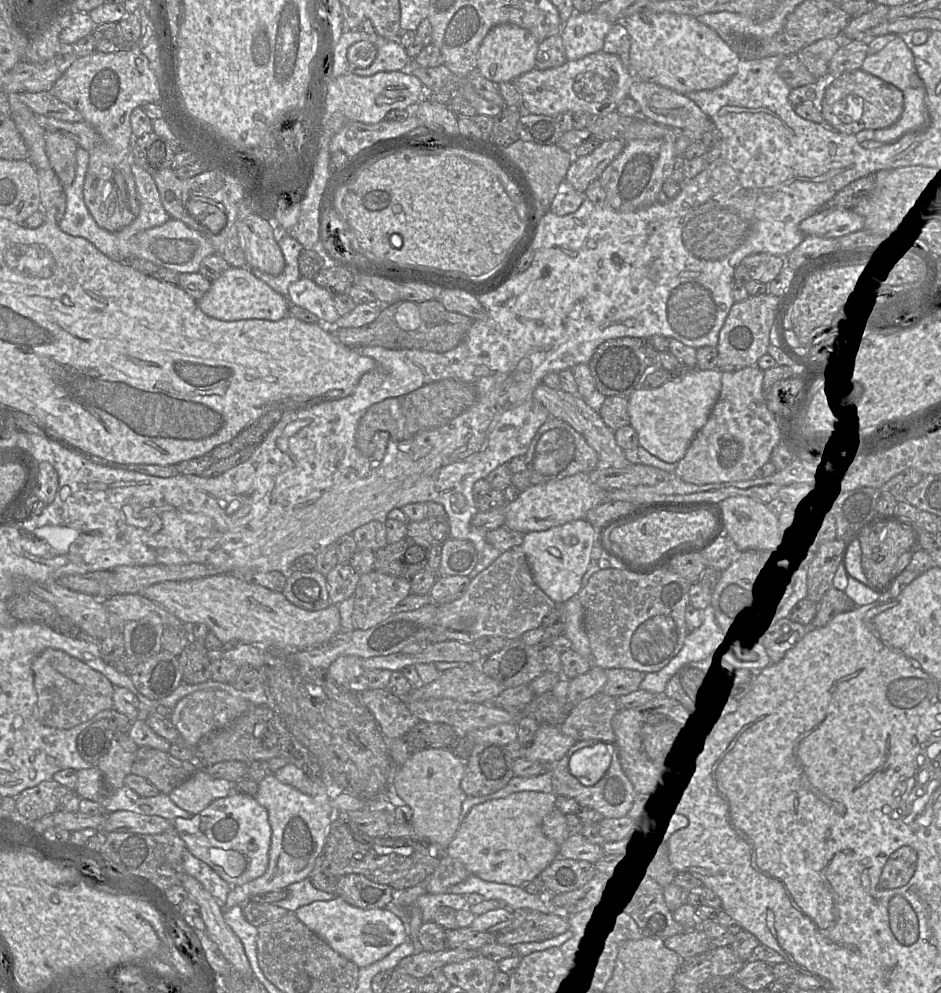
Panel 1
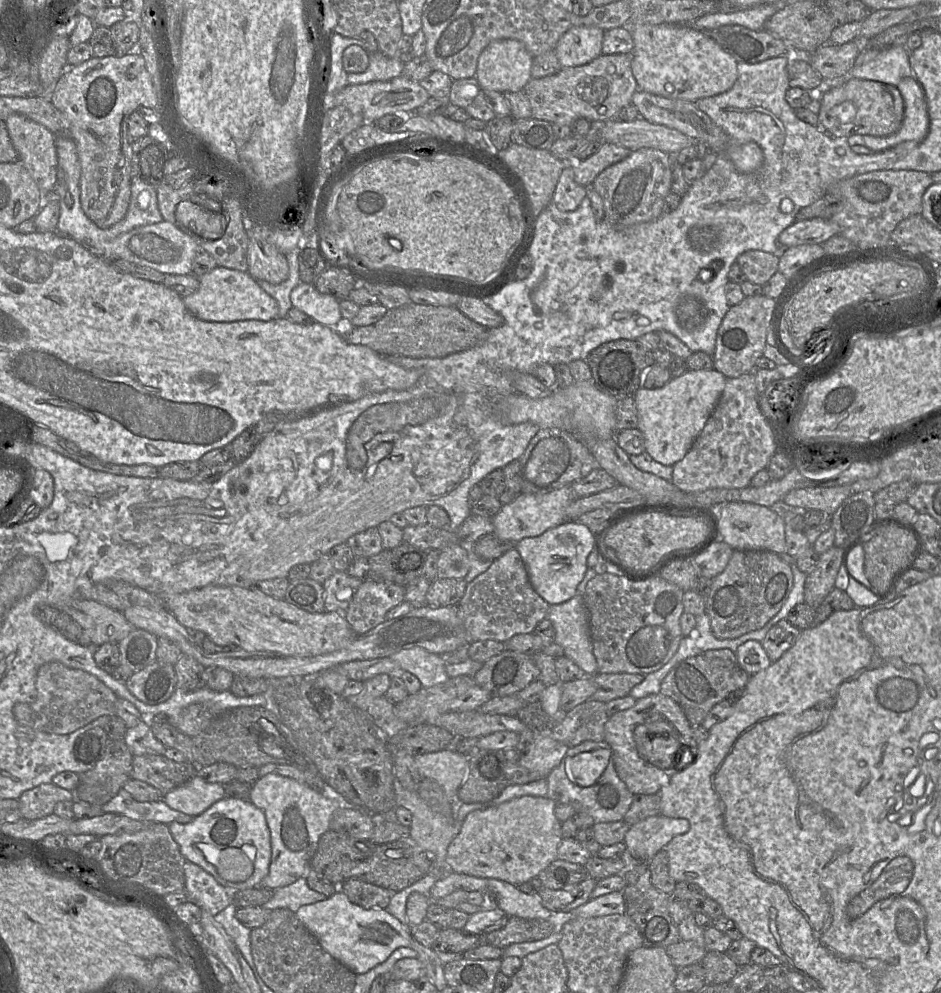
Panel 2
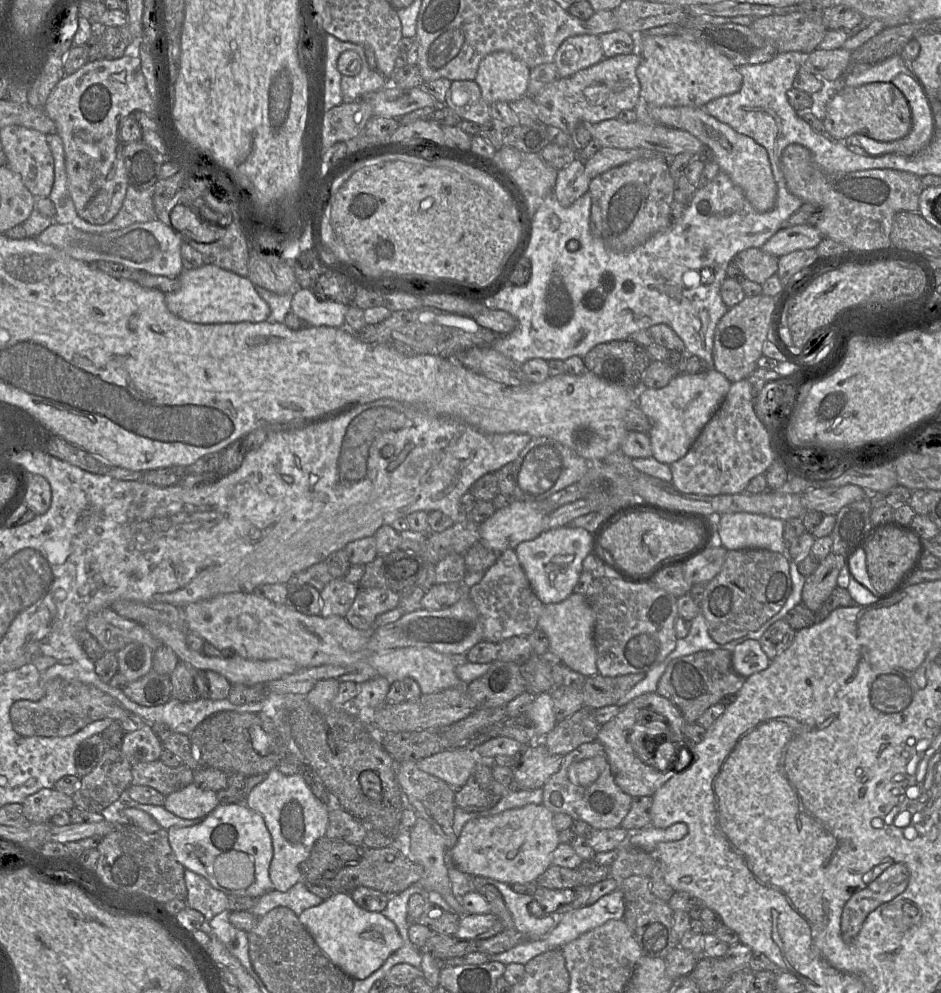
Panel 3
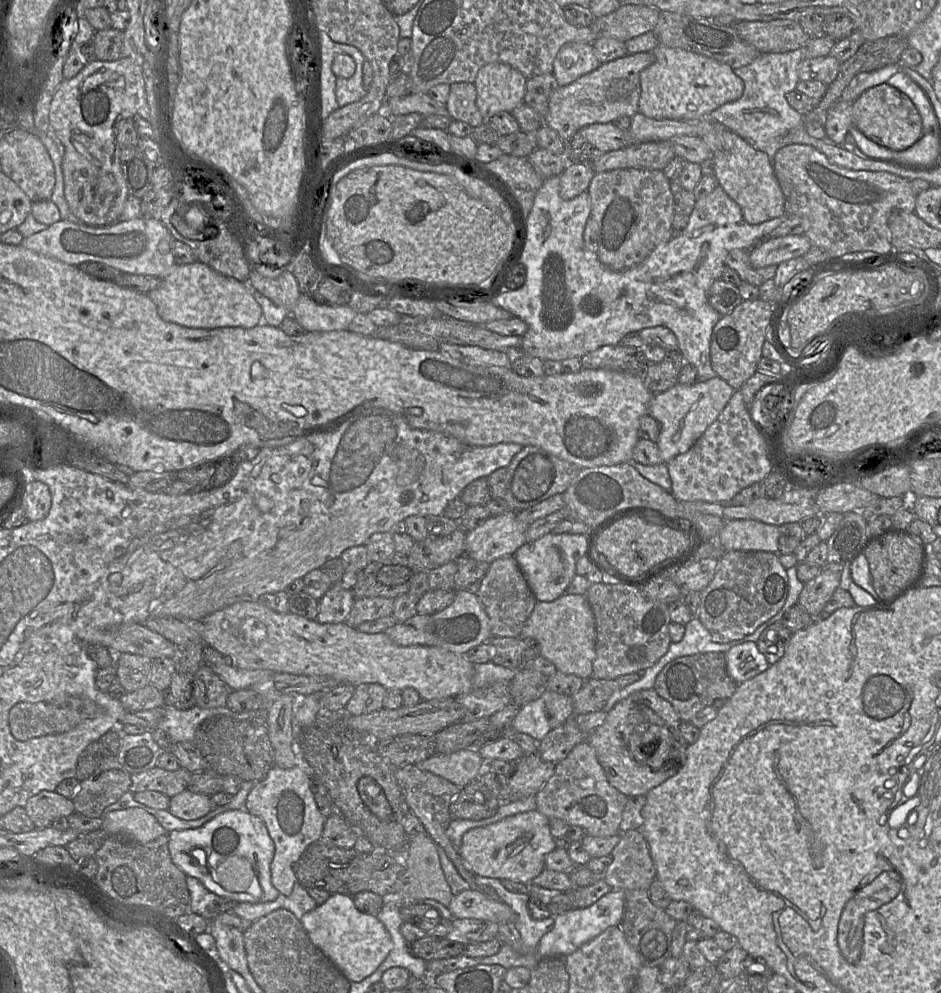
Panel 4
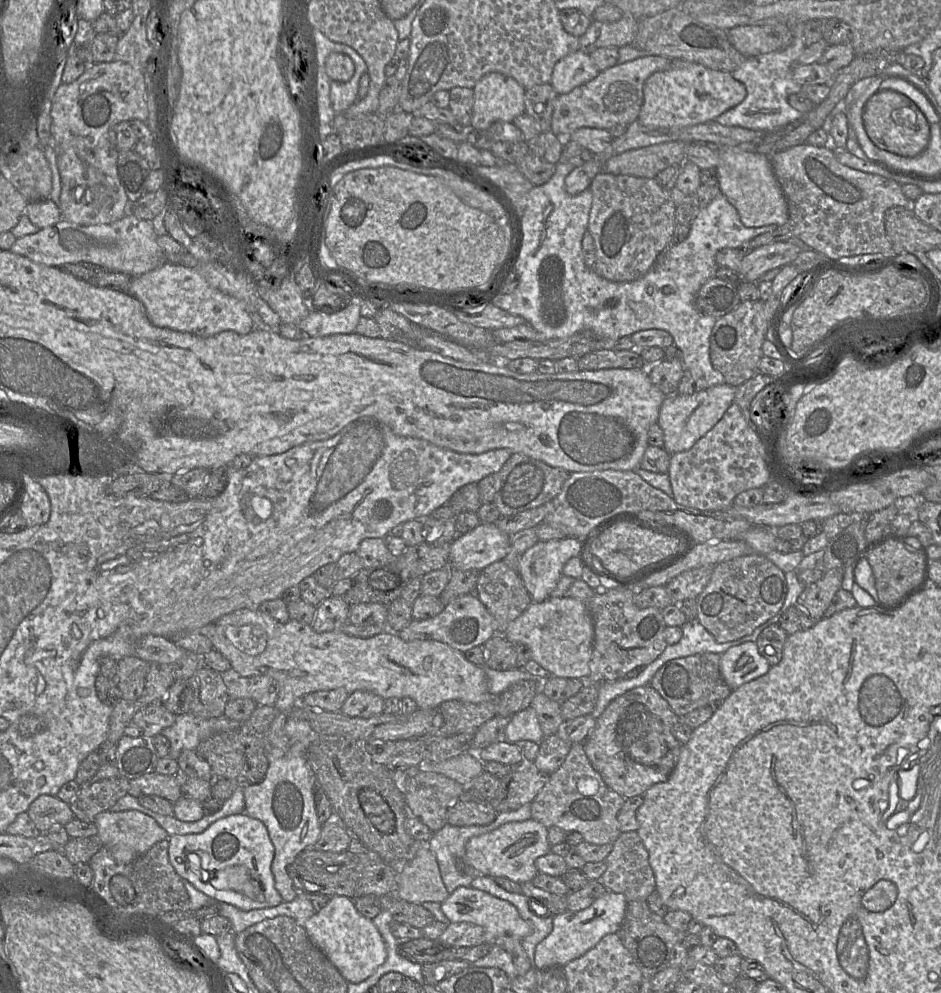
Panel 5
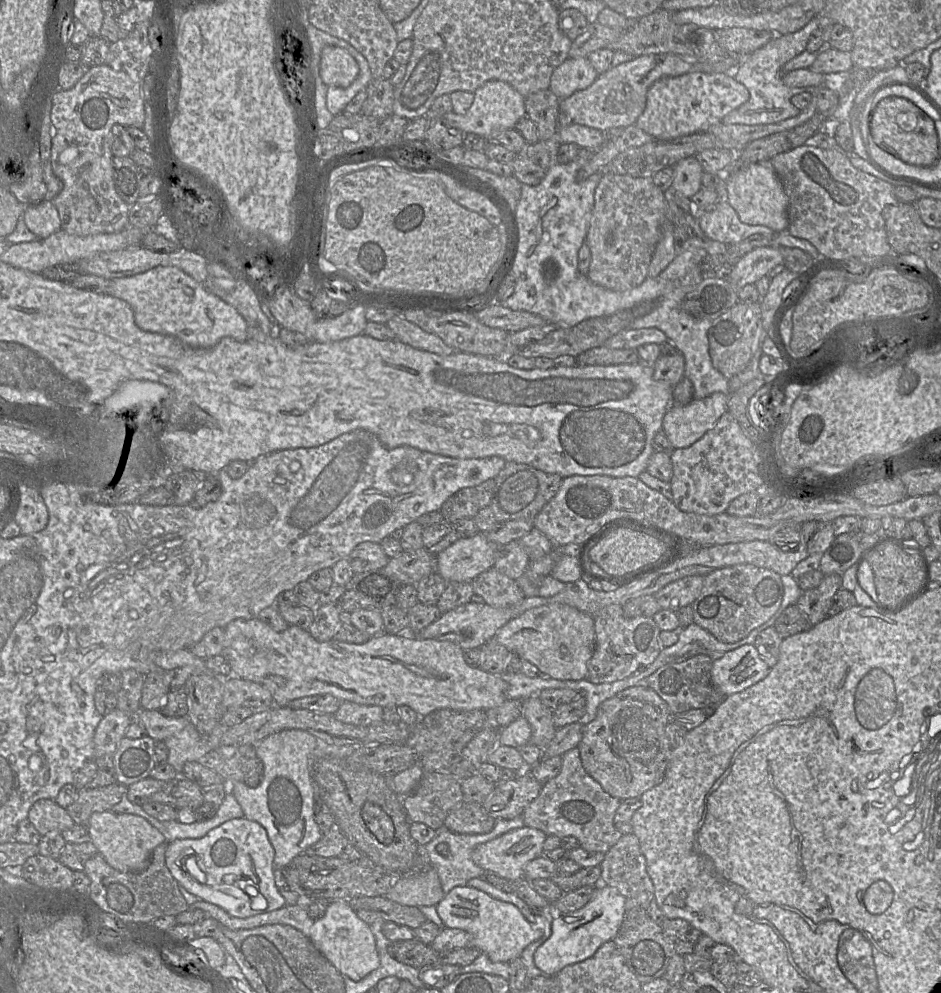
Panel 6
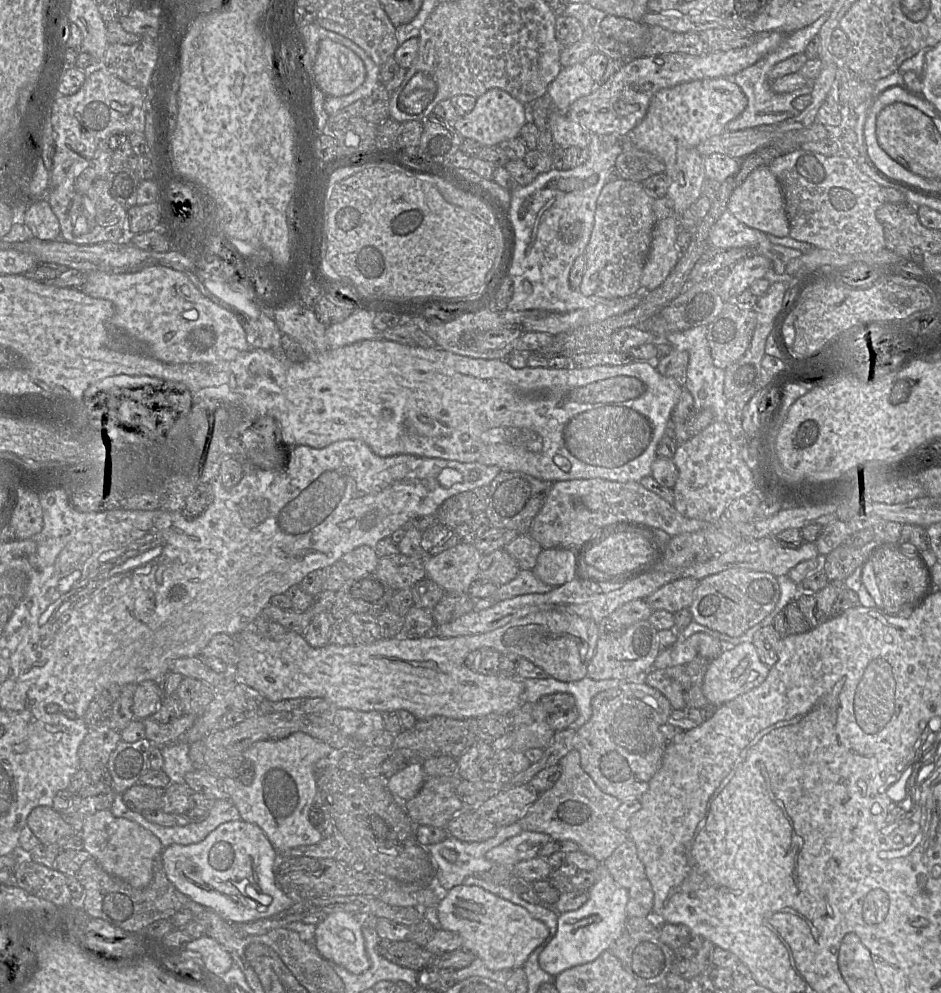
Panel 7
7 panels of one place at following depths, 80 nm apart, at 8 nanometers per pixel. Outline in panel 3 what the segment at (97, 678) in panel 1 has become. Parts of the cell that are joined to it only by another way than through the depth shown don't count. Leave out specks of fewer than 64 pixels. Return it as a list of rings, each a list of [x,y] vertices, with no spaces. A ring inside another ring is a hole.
[[[55,678],[46,687],[44,696],[36,701],[15,701],[9,710],[13,729],[21,736],[63,737],[74,734],[99,719],[122,720],[129,711],[122,703],[91,684]]]

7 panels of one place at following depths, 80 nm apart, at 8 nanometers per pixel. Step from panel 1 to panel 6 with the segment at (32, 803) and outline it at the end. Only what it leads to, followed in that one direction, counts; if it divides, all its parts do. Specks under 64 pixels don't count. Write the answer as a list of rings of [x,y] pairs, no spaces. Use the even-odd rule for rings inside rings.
[[[50,799],[36,801],[29,810],[28,819],[41,836],[62,832],[75,824],[67,810]]]

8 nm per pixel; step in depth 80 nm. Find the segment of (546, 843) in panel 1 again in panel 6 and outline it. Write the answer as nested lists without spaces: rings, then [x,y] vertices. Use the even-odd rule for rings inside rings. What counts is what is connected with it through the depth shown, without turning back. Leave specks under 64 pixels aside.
[[[523,826],[478,845],[472,860],[485,872],[515,881],[524,877],[528,862],[543,855],[546,837],[542,830]]]

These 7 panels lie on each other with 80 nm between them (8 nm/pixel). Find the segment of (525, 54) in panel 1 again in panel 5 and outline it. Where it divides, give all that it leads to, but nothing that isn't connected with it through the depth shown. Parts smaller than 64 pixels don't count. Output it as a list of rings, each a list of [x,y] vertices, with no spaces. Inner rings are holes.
[[[492,72],[475,84],[471,127],[487,130],[495,121],[512,122],[525,112],[525,91],[514,78]]]

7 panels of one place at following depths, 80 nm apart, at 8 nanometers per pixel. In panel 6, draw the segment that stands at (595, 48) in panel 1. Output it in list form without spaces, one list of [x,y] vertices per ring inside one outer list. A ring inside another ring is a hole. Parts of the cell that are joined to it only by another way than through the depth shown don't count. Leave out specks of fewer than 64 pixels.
[[[569,57],[554,70],[549,89],[563,100],[588,88],[598,76],[587,57]]]

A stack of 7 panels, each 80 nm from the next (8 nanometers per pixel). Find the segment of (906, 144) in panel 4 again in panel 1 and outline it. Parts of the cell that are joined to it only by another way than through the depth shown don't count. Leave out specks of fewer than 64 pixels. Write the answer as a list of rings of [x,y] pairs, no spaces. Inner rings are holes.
[[[856,69],[825,81],[819,109],[823,123],[828,127],[841,133],[856,134],[865,129],[882,129],[893,125],[903,112],[903,103],[901,90],[862,69]]]

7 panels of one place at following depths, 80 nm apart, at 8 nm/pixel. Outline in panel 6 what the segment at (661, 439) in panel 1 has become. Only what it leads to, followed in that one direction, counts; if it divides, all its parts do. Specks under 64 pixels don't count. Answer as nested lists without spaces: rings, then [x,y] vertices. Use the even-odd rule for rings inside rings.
[[[715,392],[687,405],[672,404],[666,412],[662,429],[675,449],[687,448],[715,427],[728,410],[728,395]]]

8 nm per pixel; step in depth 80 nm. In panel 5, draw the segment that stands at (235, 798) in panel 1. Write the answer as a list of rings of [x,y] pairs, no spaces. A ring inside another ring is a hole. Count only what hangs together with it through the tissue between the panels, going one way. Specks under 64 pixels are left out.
[[[246,813],[221,818],[199,834],[169,836],[168,855],[175,871],[196,889],[218,902],[231,904],[243,911],[271,908],[283,902],[275,888],[271,867],[275,856],[275,846],[265,824]],[[190,854],[196,859],[190,859]]]

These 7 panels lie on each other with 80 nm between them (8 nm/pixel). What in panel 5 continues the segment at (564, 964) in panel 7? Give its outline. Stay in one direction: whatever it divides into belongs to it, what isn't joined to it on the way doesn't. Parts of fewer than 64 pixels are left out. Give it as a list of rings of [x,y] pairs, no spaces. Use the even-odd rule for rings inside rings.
[[[607,891],[584,910],[565,911],[555,915],[551,933],[536,946],[534,955],[536,968],[545,970],[555,966],[563,967],[584,955],[605,935],[617,933],[623,922],[627,903],[623,894]]]

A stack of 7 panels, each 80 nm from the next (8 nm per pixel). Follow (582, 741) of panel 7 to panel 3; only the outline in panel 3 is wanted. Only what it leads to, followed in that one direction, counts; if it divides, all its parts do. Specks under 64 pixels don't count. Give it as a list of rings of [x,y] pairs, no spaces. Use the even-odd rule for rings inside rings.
[[[657,692],[654,693],[645,693],[640,695],[639,697],[633,699],[631,702],[627,703],[623,707],[621,707],[620,712],[612,718],[610,721],[607,723],[601,725],[601,728],[598,733],[597,741],[603,746],[605,753],[606,753],[606,758],[609,763],[611,773],[613,775],[615,783],[621,788],[621,790],[630,795],[631,797],[642,797],[642,796],[653,796],[653,794],[661,787],[663,786],[664,783],[666,783],[671,777],[673,777],[676,773],[672,768],[671,764],[673,763],[673,759],[677,757],[679,754],[679,750],[681,748],[686,748],[689,749],[690,752],[692,751],[693,745],[696,745],[695,743],[692,743],[689,741],[686,736],[685,736],[685,726],[686,726],[686,721],[679,710],[679,708],[673,704],[670,700],[667,698],[659,695]],[[651,711],[654,711],[658,714],[661,714],[665,716],[669,720],[669,724],[667,723],[666,728],[663,728],[661,732],[654,731],[654,728],[651,728],[649,733],[653,735],[654,737],[657,738],[658,742],[658,747],[654,750],[653,753],[649,753],[646,750],[642,750],[642,756],[639,758],[634,751],[634,736],[636,737],[636,742],[637,739],[642,736],[646,735],[645,728],[643,725],[646,725],[648,723],[653,723],[653,722],[661,722],[659,719],[655,719],[652,722],[647,722],[645,721],[645,717],[649,715],[653,715]],[[670,732],[671,732],[671,741],[672,745],[675,748],[675,753],[673,753],[672,758],[670,758],[670,753],[667,753],[667,760],[669,760],[669,765],[668,767],[665,766],[665,755],[661,756],[660,758],[657,757],[657,751],[661,749],[662,746],[666,746],[665,741],[670,740]]]

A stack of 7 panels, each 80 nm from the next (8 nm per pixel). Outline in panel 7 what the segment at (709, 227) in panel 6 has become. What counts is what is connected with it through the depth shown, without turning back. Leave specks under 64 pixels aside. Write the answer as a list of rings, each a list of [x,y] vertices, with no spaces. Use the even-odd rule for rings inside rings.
[[[728,209],[721,215],[709,232],[709,246],[728,248],[749,248],[771,261],[774,259],[768,234],[748,227],[740,222]]]

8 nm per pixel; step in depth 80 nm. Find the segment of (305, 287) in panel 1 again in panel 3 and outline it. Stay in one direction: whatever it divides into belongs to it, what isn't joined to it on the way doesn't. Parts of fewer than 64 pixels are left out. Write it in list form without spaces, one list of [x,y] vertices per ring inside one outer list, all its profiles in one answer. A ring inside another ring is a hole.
[[[300,288],[293,295],[291,310],[311,326],[342,327],[349,305],[320,300],[308,288]]]

